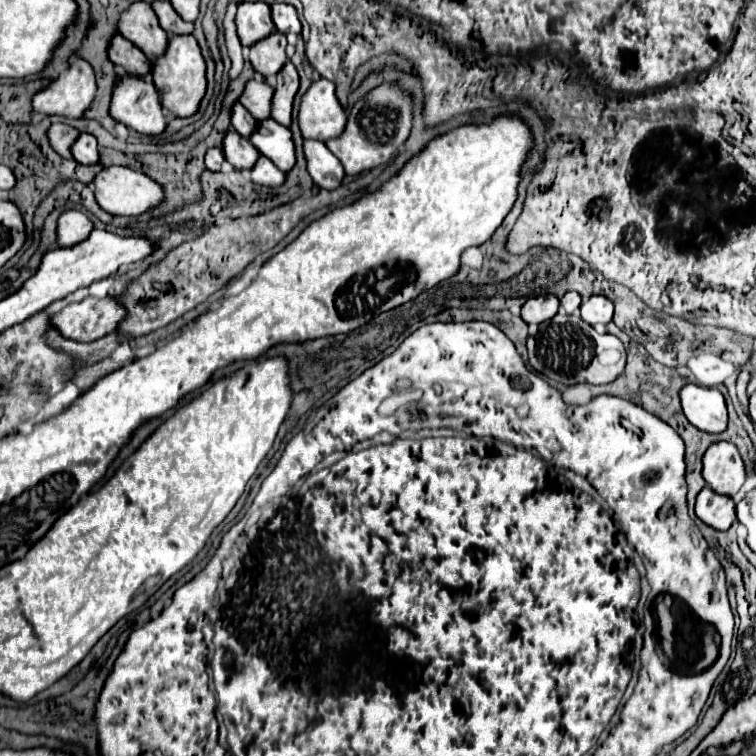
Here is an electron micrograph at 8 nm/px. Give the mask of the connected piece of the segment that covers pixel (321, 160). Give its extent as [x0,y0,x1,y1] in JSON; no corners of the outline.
[304,140,346,190]

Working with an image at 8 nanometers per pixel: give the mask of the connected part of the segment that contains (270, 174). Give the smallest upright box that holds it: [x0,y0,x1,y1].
[252,156,286,188]

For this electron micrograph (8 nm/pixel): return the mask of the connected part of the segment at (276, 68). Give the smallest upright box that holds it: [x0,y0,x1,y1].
[250,34,288,76]

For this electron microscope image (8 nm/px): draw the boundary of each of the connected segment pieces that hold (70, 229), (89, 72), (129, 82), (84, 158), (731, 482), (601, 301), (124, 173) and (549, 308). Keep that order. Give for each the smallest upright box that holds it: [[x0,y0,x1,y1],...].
[[58,210,92,246],[32,58,98,118],[110,76,168,136],[72,134,100,166],[702,442,746,496],[582,296,614,324],[94,166,164,216],[522,294,558,324]]

